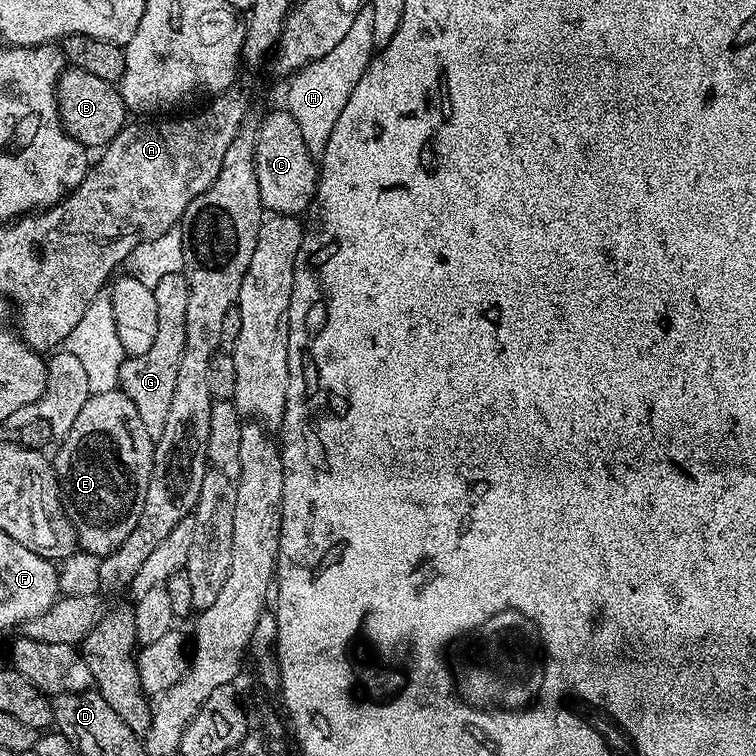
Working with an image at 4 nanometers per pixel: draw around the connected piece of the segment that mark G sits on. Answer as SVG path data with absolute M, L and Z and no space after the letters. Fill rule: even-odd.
M175 272L166 274L166 278L161 278L158 286L151 290L158 308L158 335L146 354L125 359L120 368L118 388L130 398L130 402L134 402L142 426L146 426L148 433L155 438L162 434L162 426L166 426L166 414L170 414L170 402L174 398L174 381L178 378L178 362L182 360L182 346L186 340L188 283L183 274Z

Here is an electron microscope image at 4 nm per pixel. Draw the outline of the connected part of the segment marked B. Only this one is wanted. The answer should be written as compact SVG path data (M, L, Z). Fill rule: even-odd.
M71 66L65 67L56 80L56 110L64 133L77 140L86 150L107 148L126 123L126 109L119 87L102 82L102 78L94 74L86 74L86 70Z

